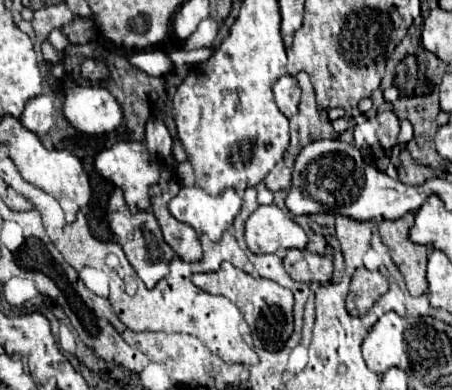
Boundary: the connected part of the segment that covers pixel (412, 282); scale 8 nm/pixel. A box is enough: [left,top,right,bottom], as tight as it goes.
[379,213,427,295]

